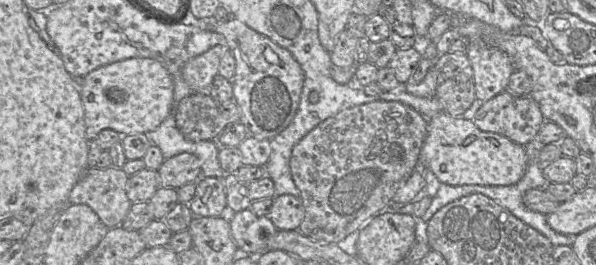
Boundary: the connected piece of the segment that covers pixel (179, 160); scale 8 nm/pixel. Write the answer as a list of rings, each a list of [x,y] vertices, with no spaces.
[[[187,152],[165,159],[157,171],[160,176],[160,187],[174,189],[197,182],[202,177],[200,159]]]

